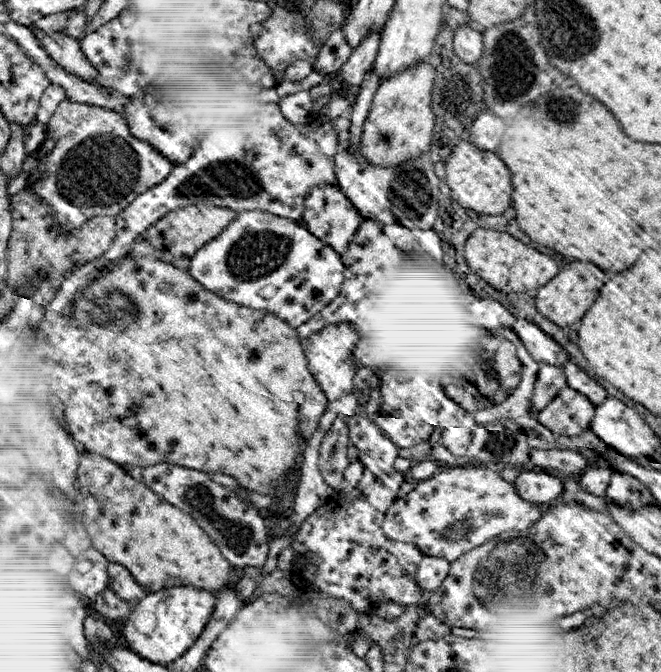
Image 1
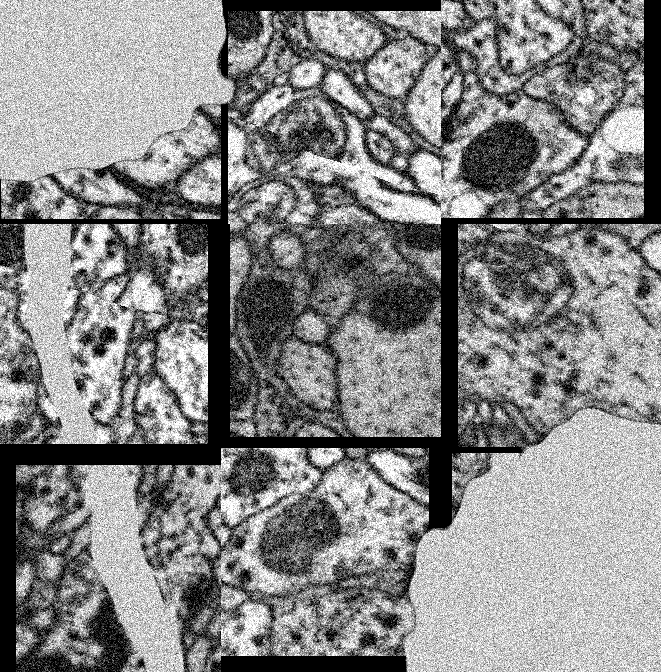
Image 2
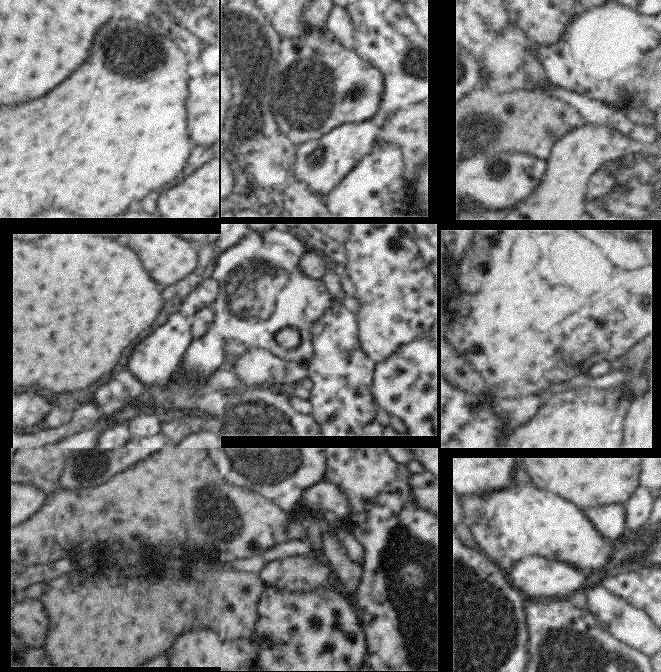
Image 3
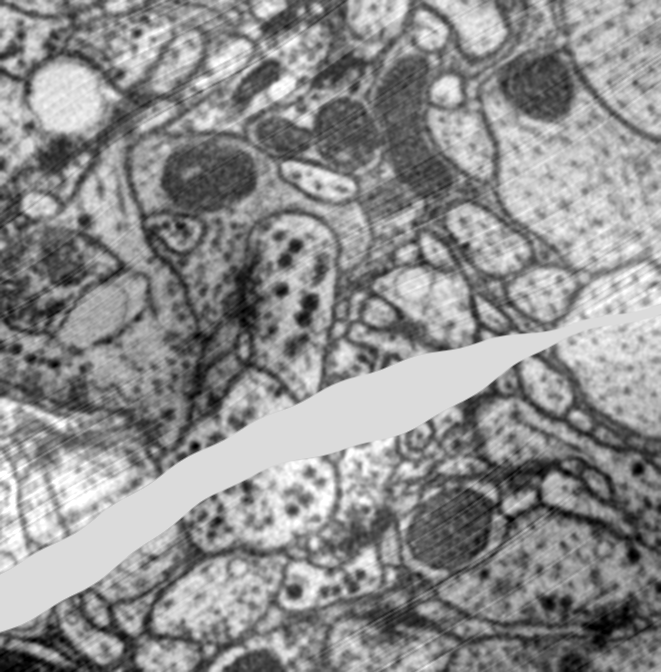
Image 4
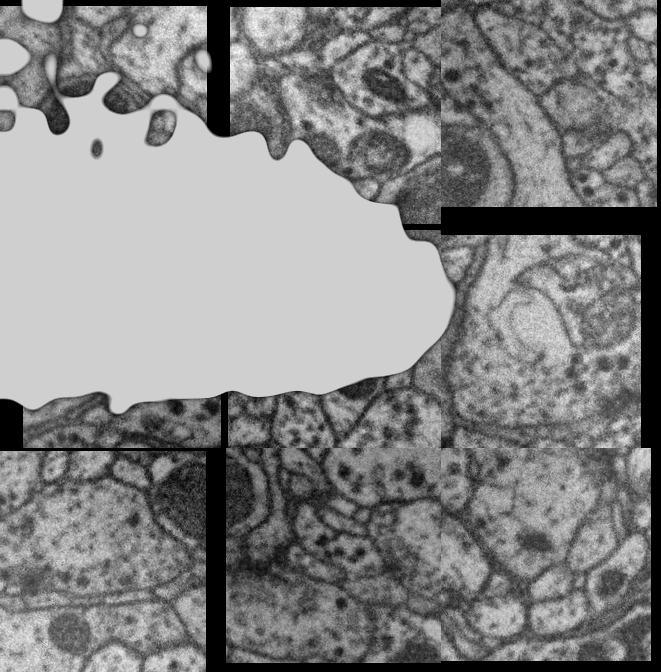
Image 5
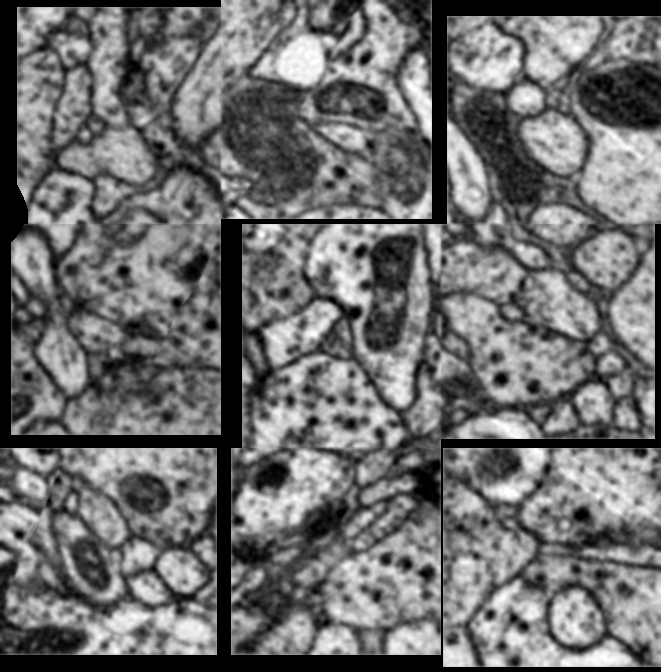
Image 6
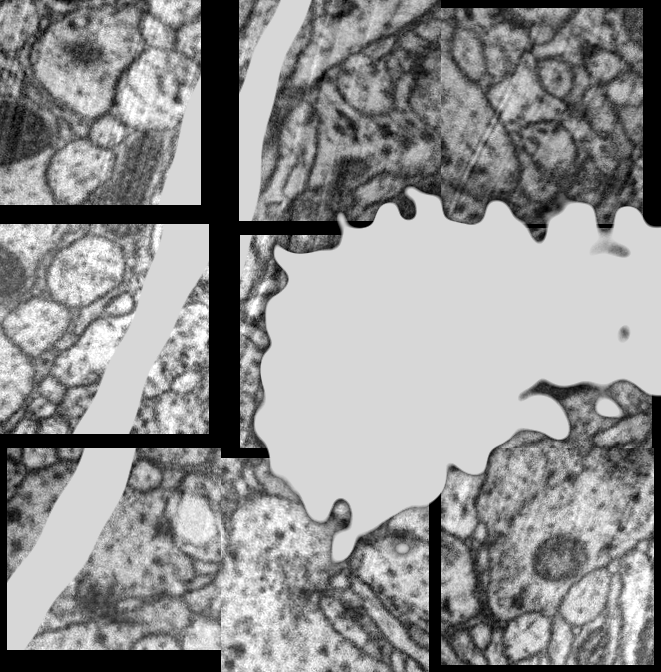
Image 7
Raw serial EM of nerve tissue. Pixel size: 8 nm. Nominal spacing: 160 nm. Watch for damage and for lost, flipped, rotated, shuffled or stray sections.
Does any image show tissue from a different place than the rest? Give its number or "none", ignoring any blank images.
none

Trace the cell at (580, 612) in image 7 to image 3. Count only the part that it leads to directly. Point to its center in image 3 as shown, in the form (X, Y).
(647, 417)

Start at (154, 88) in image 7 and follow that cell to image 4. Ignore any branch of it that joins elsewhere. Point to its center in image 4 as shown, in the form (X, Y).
(431, 33)

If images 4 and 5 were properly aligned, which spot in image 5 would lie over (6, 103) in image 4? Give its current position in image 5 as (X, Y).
(636, 113)

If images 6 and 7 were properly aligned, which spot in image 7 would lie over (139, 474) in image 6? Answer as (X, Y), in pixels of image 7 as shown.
(555, 545)

